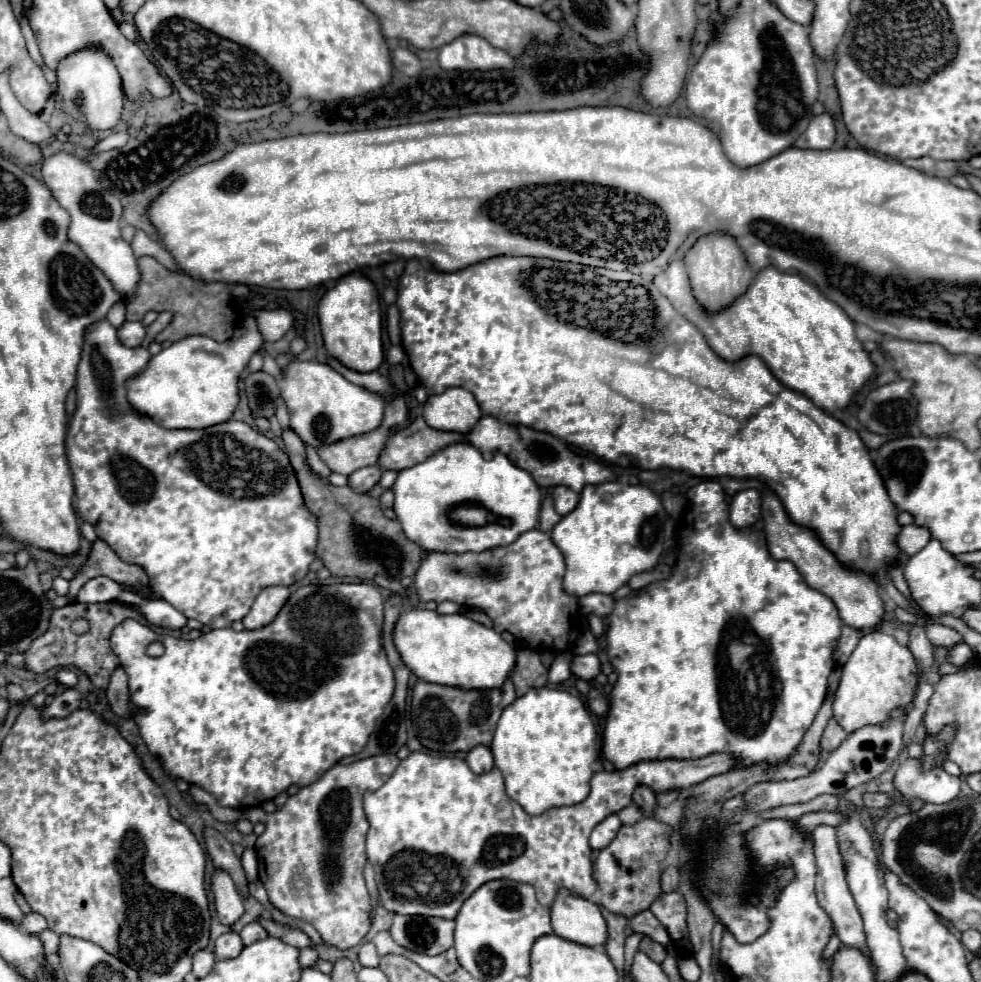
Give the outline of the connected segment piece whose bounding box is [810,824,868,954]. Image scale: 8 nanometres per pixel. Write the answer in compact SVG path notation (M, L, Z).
M820 824L810 832L810 836L814 842L814 856L816 856L816 866L818 866L818 878L816 878L818 902L824 908L824 912L830 916L830 920L834 924L834 932L842 940L842 944L860 948L864 954L868 954L866 942L864 942L866 936L864 936L864 928L862 928L862 918L858 914L858 908L854 904L854 898L852 898L846 878L844 878L844 866L842 866L842 858L838 852L838 844L836 844L836 830L832 826Z

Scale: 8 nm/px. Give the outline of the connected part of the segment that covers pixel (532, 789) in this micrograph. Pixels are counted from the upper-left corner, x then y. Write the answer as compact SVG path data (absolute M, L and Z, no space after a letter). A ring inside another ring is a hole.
M532 688L502 710L492 754L504 774L506 792L528 814L582 802L590 792L592 762L598 756L596 726L578 696L556 688Z

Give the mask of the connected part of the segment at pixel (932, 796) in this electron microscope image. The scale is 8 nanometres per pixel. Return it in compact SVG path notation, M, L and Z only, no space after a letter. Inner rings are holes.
M906 758L894 774L894 788L906 802L922 800L944 804L960 794L960 778L938 768L922 768L918 758Z

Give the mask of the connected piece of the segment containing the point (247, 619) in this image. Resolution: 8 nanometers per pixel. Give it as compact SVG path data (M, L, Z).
M286 586L264 588L256 596L250 612L242 618L244 628L246 630L256 630L256 628L262 628L262 626L270 624L276 618L276 614L280 612L280 608L284 606L284 602L288 600L288 596L290 596L290 590Z

